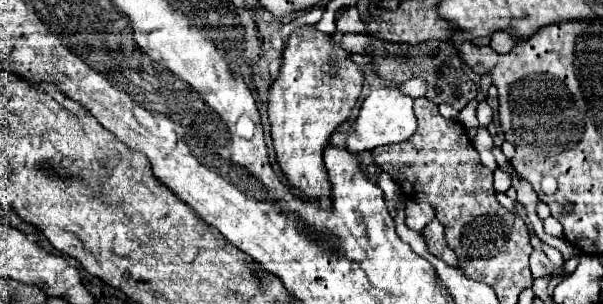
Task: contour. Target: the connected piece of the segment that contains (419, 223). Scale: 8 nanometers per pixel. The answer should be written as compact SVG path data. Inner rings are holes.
M408 201L404 213L406 213L408 229L414 231L422 231L436 217L430 203L418 203L418 201Z

